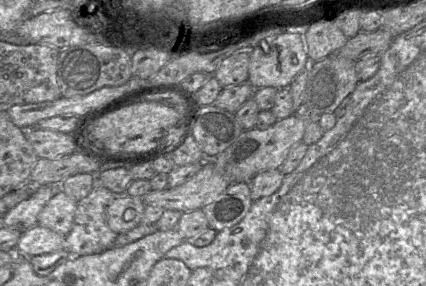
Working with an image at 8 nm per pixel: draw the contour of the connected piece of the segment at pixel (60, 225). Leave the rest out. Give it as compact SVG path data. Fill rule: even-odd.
M59 186L38 214L37 224L66 236L73 224L77 202L66 195Z

